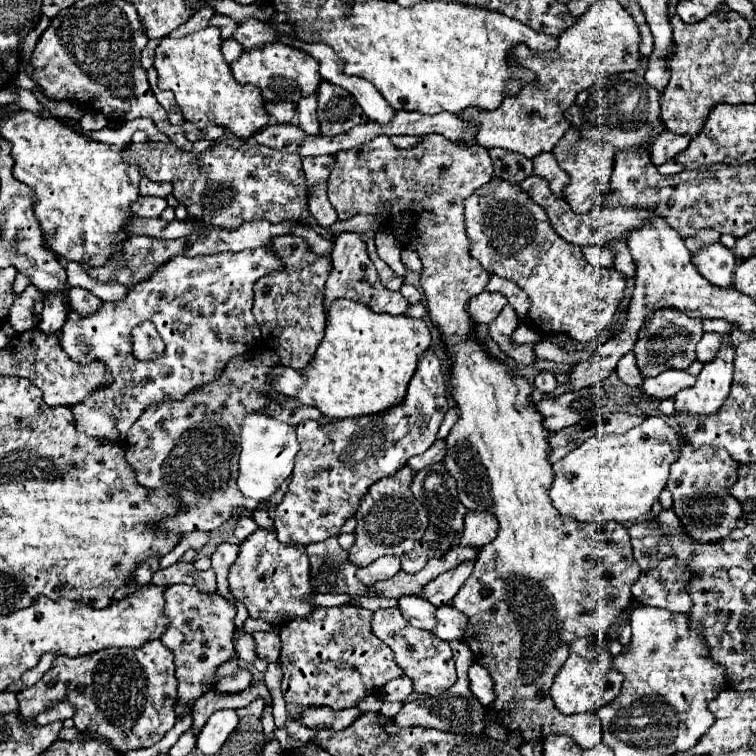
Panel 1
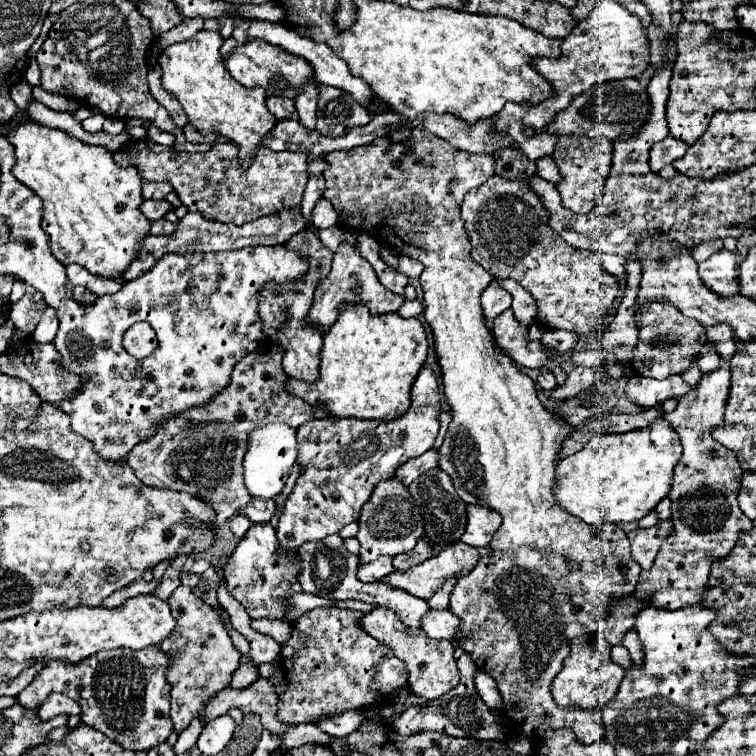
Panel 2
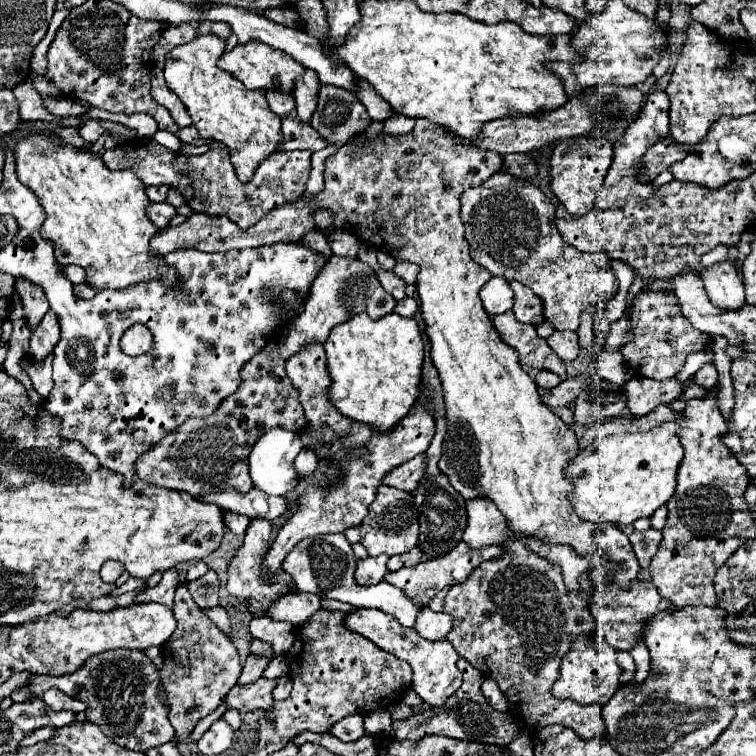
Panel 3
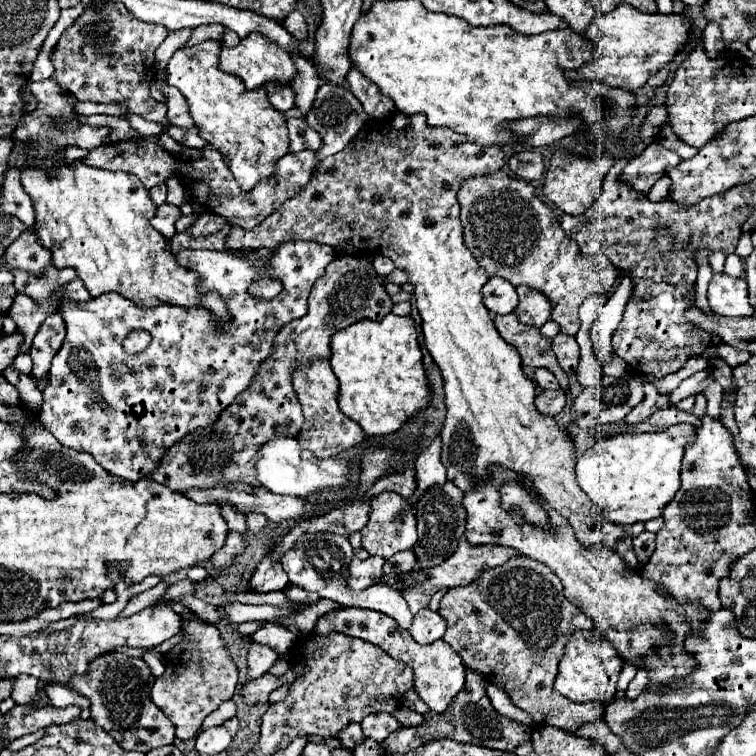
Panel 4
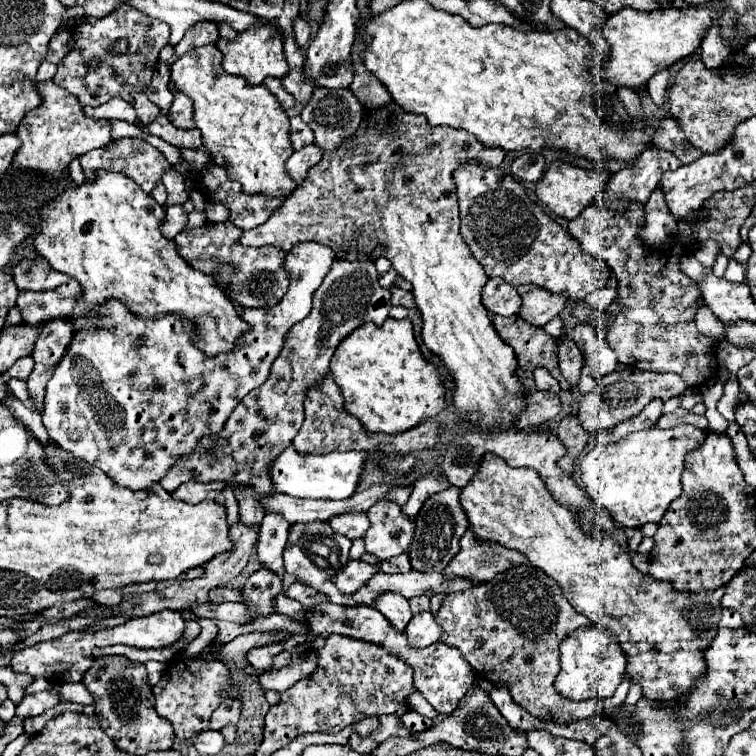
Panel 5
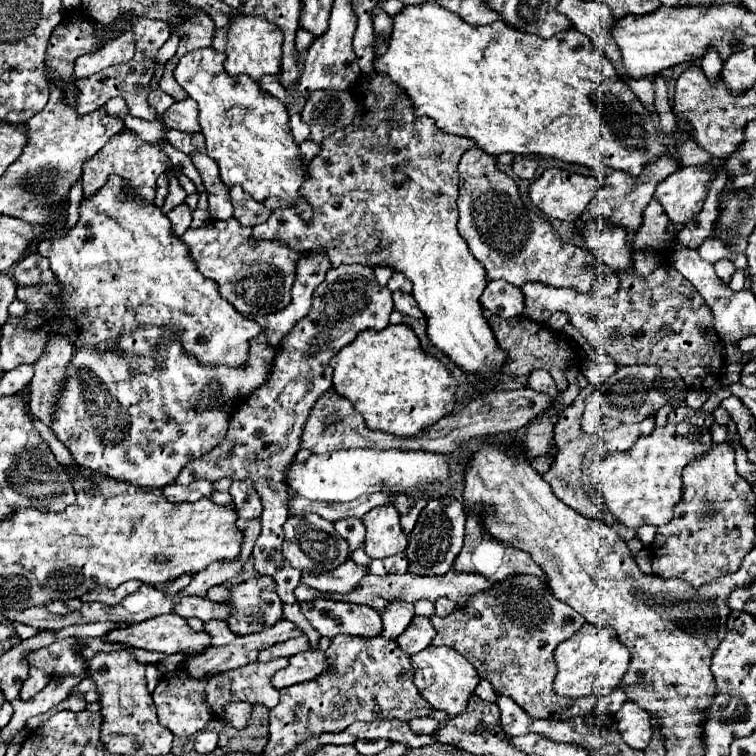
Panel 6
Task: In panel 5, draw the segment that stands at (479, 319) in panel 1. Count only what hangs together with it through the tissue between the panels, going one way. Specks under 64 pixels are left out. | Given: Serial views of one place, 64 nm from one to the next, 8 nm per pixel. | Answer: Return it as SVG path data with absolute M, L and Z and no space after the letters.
M490 278L482 290L482 304L492 314L512 316L512 314L518 314L522 300L514 286L510 286L504 280Z

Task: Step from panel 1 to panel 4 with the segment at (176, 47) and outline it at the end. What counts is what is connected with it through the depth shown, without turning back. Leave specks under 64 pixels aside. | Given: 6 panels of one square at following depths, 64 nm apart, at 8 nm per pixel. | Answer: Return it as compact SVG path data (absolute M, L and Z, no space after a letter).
M204 40L196 46L178 48L166 66L166 82L184 94L184 98L188 100L188 106L190 106L190 116L192 116L194 124L198 126L200 136L208 144L212 144L216 150L222 152L222 156L224 156L226 164L230 166L234 178L238 180L240 188L250 190L262 178L272 176L276 160L288 152L286 116L272 108L272 104L266 98L266 88L246 90L244 82L240 78L220 72L220 68L218 68L220 50L222 50L222 40Z

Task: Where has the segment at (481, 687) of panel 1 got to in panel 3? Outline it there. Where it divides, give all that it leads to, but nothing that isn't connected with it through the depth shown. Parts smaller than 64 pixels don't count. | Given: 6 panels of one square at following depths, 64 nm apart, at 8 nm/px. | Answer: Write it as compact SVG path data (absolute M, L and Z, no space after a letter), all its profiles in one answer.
M484 678L482 680L482 694L484 694L484 698L488 700L488 704L494 710L500 710L500 712L506 712L508 710L508 702L506 702L504 694L500 692L498 684L492 678Z

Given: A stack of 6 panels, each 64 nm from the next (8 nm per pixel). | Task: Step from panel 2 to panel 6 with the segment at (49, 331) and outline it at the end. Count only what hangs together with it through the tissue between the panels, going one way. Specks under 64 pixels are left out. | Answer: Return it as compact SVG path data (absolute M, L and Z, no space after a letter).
M56 332L46 338L46 346L42 356L34 364L34 376L28 384L30 392L30 412L48 424L48 412L52 412L52 396L56 396L56 388L60 388L60 380L64 380L64 364L72 358L72 342L68 334Z

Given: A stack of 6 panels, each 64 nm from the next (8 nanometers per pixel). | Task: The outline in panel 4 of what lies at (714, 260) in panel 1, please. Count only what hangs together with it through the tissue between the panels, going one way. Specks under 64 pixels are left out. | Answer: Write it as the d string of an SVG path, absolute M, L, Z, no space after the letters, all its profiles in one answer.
M726 272L714 274L708 284L710 308L720 316L750 316L754 308L748 302L746 282L728 276Z

